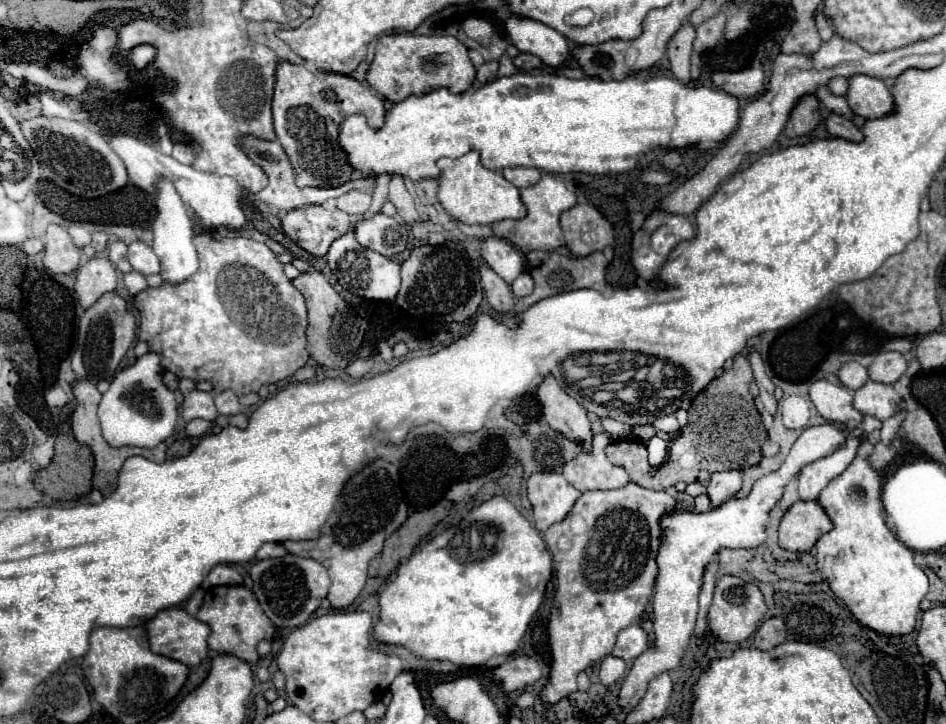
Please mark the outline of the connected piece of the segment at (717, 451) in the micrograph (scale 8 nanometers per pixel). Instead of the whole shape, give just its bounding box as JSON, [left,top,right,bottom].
[606,354,766,490]

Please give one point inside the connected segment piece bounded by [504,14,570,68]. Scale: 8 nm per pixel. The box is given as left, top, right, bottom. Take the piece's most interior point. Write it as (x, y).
(528, 35)

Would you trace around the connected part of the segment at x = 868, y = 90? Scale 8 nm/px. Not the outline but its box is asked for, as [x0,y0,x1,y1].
[848,74,894,118]

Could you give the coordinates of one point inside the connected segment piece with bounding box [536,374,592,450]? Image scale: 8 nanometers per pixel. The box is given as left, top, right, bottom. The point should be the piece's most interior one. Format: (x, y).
(562, 412)

